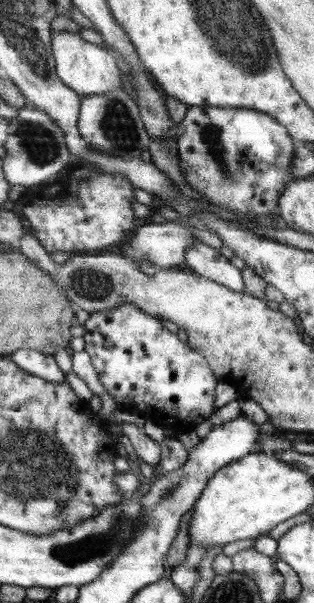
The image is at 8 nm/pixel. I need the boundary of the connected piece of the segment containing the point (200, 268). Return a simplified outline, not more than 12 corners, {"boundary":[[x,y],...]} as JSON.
{"boundary":[[200,241],[186,249],[184,266],[244,292],[241,269]]}

